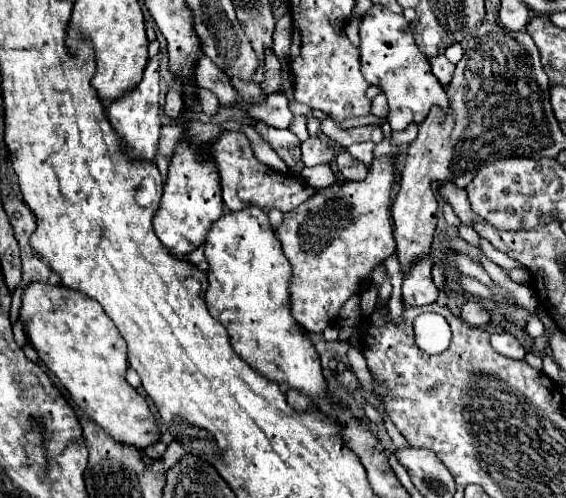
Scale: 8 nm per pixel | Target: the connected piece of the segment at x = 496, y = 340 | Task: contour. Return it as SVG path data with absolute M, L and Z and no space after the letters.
M501 332L501 334L491 334L491 346L495 352L507 356L507 358L515 358L515 360L521 360L525 356L525 350L523 346L507 332Z

